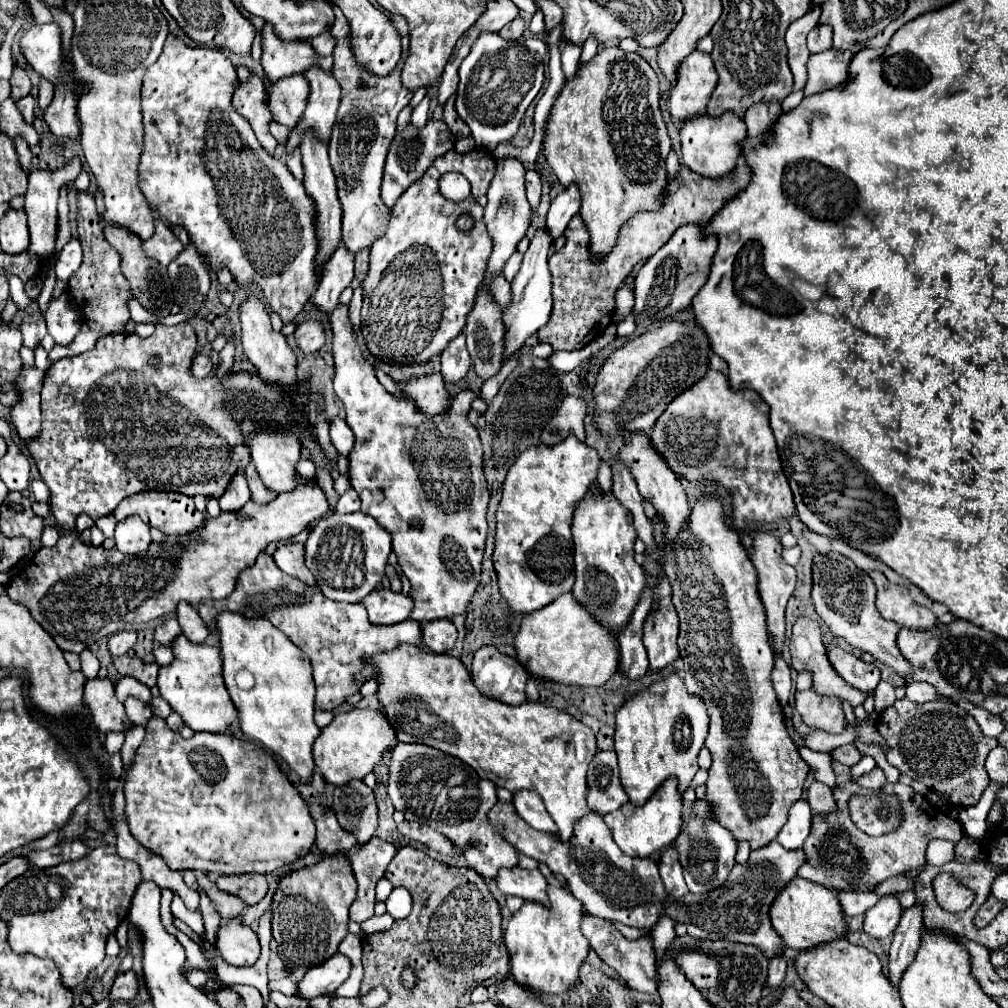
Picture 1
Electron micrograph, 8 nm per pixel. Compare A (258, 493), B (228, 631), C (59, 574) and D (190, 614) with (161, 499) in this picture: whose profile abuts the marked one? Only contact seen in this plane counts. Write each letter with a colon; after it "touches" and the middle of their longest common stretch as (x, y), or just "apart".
A: apart
B: apart
C: touches (188, 533)
D: apart

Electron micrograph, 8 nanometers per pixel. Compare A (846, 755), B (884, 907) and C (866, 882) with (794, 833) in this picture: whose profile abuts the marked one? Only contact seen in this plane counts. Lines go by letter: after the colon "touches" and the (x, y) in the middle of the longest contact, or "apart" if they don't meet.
A: apart
B: apart
C: touches (810, 830)

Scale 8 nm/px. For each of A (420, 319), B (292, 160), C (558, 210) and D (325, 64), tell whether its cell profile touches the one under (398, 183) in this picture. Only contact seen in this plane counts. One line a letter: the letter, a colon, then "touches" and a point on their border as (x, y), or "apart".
A: touches (420, 176)
B: apart
C: apart
D: apart

